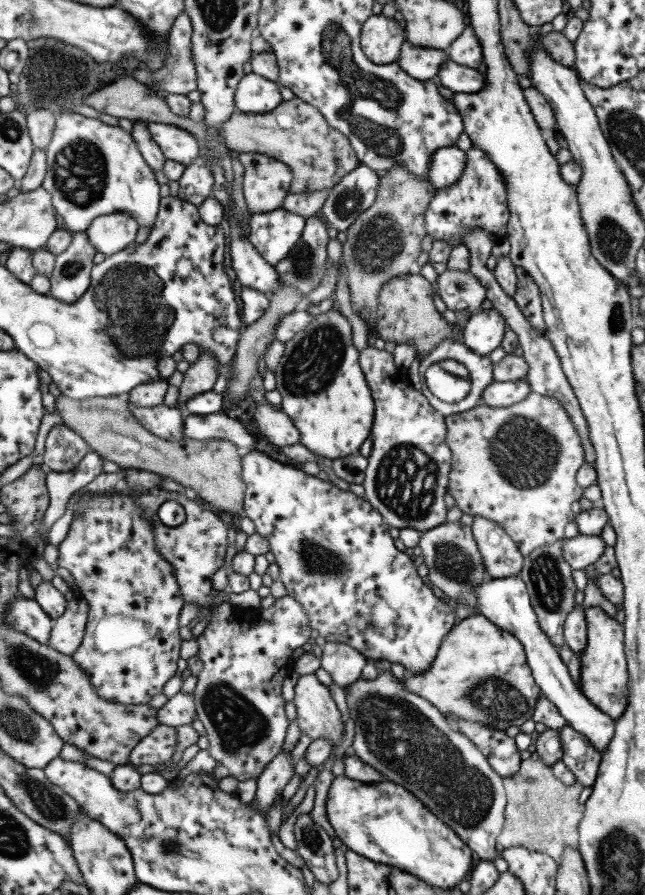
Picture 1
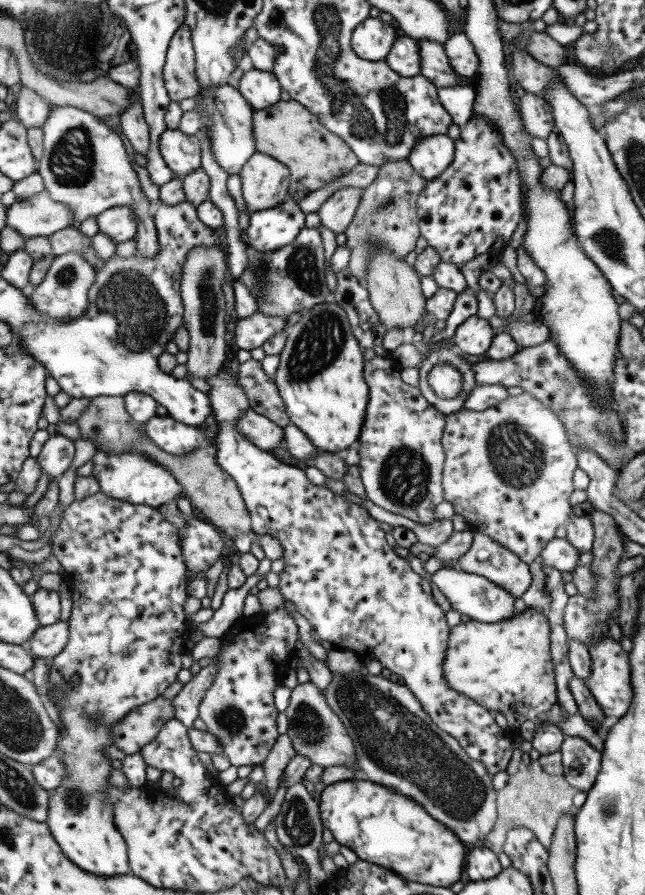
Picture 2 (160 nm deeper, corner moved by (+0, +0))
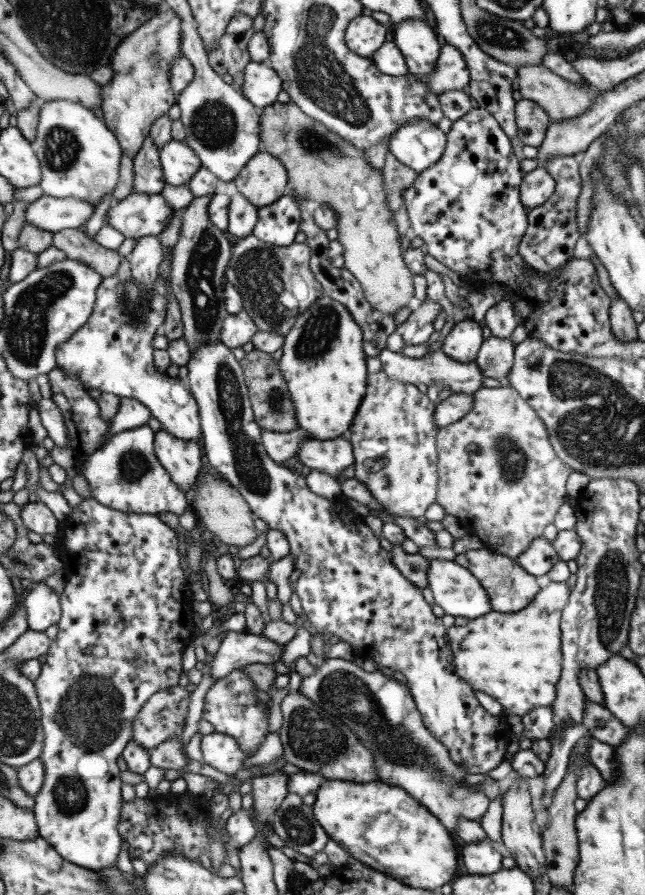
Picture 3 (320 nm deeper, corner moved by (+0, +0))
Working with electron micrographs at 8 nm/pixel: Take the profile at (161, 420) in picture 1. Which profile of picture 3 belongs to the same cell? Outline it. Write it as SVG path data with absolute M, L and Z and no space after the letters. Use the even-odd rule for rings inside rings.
M159 429L154 433L152 445L159 465L170 475L171 482L189 496L189 490L202 468L199 440L179 440Z

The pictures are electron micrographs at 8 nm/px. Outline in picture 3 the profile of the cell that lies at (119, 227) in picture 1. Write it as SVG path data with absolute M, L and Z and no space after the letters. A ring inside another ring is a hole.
M131 192L110 208L109 225L124 238L157 237L166 228L172 209L159 193Z

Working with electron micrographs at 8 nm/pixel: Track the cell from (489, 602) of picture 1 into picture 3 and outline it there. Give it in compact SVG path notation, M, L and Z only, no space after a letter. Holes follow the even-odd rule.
M429 559L426 568L426 587L431 591L435 605L439 606L445 615L471 620L491 611L491 605L479 581L453 560Z

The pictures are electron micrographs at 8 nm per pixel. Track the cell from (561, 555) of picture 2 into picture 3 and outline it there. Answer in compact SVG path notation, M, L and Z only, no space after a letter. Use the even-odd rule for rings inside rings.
M544 537L531 540L527 548L514 561L533 576L545 574L558 561L556 550Z

